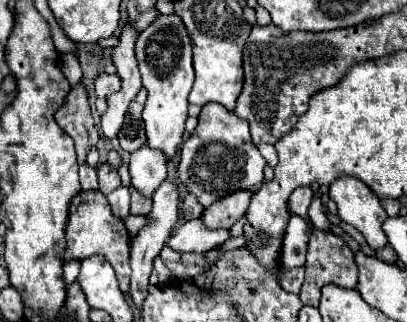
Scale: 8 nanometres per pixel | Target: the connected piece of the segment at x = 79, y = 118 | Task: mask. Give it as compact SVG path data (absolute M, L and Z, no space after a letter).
M77 83L71 87L65 103L57 109L55 119L59 127L75 141L77 149L77 161L83 163L87 149L97 143L99 135L91 117L91 107L89 107L89 93L83 83Z

